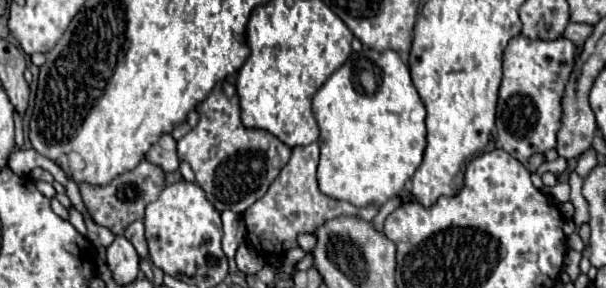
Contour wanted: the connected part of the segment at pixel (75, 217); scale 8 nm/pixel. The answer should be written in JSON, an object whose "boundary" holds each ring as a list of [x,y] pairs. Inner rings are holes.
{"boundary":[[[73,205],[69,207],[69,223],[71,223],[71,225],[73,225],[81,235],[85,235],[85,233],[87,233],[85,223],[83,223],[83,215],[81,215]]]}

